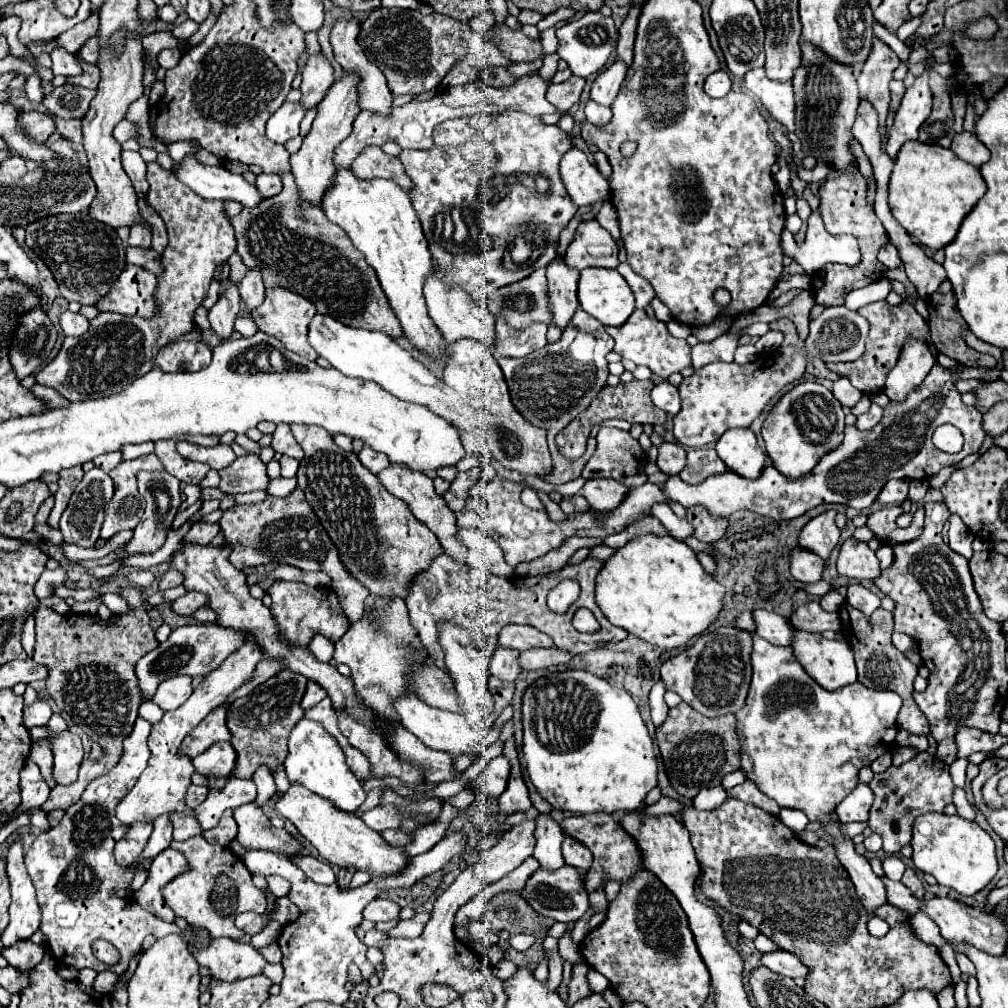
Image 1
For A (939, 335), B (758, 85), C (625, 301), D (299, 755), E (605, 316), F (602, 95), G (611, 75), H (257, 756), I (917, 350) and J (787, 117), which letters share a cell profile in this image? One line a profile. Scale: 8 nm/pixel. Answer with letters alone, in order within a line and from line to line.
A
B J
C E
D
F G
H
I

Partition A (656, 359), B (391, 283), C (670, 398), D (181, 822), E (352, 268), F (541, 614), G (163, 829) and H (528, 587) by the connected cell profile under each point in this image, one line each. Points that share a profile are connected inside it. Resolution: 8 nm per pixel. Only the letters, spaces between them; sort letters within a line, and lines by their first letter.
A
B
C
D
E
F H
G

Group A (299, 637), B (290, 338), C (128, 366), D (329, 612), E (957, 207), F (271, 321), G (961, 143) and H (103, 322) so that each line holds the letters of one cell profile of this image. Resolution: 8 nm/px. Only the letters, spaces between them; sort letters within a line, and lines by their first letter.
A D
B F
C H
E
G

